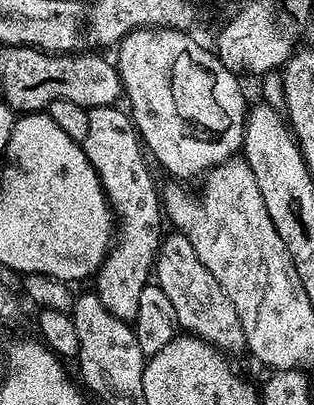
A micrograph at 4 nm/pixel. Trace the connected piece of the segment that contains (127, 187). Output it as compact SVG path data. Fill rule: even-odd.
M92 106L88 109L89 132L81 143L85 156L99 173L99 183L117 219L117 237L99 271L93 276L93 292L123 322L134 323L141 292L153 274L159 244L164 237L165 213L161 205L161 190L147 167L144 147L138 130L126 109L114 106Z

